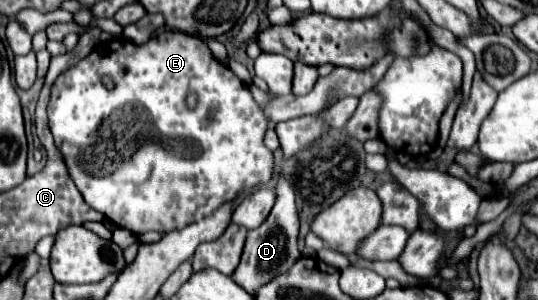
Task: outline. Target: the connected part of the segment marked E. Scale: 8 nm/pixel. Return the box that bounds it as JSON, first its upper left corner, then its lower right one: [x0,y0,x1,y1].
[48,31,274,235]

